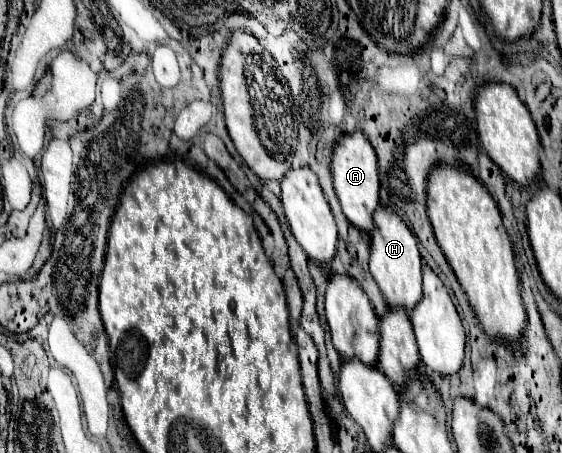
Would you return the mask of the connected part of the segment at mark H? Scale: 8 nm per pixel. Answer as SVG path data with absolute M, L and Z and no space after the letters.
M378 207L374 213L374 233L370 245L370 271L378 283L388 307L402 307L410 311L422 299L422 259L416 237L406 223L390 209Z

